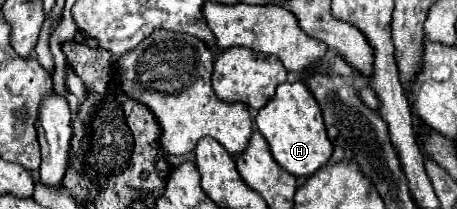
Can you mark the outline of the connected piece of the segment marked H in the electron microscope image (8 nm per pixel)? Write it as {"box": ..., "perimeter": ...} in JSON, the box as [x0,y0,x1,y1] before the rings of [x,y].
{"box":[256,82,332,176],"perimeter":[[[302,82],[280,84],[274,98],[258,112],[256,126],[264,134],[274,160],[294,176],[314,174],[332,156],[332,142],[326,136],[320,106]]]}

